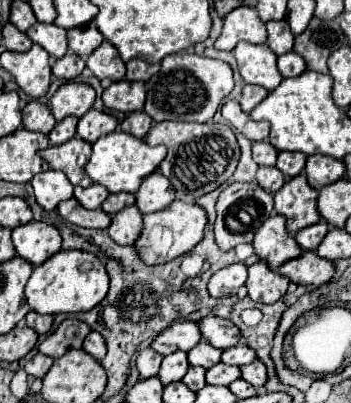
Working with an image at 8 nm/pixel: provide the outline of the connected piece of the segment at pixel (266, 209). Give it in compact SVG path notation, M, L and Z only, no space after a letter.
M231 183L221 191L217 199L217 221L215 239L223 251L233 249L239 243L251 243L253 233L263 225L265 219L273 215L273 195L261 189L257 183Z

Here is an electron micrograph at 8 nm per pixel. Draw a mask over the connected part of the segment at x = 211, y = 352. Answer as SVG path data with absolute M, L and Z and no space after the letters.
M199 341L197 347L193 347L187 353L187 357L189 357L189 365L199 365L203 369L209 369L209 367L213 367L213 365L217 365L221 361L221 353L223 351L209 347L207 341Z

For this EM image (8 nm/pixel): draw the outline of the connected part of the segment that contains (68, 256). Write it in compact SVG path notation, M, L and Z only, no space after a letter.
M59 251L49 257L43 265L33 269L25 285L25 299L31 311L39 315L57 315L57 313L79 313L91 311L97 303L103 301L109 289L109 275L101 261L87 251Z

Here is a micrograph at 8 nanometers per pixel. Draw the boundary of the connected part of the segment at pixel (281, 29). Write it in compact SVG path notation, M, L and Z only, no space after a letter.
M271 21L267 23L267 45L269 49L275 53L275 55L283 55L283 53L289 53L293 49L293 33L287 25L287 21Z

